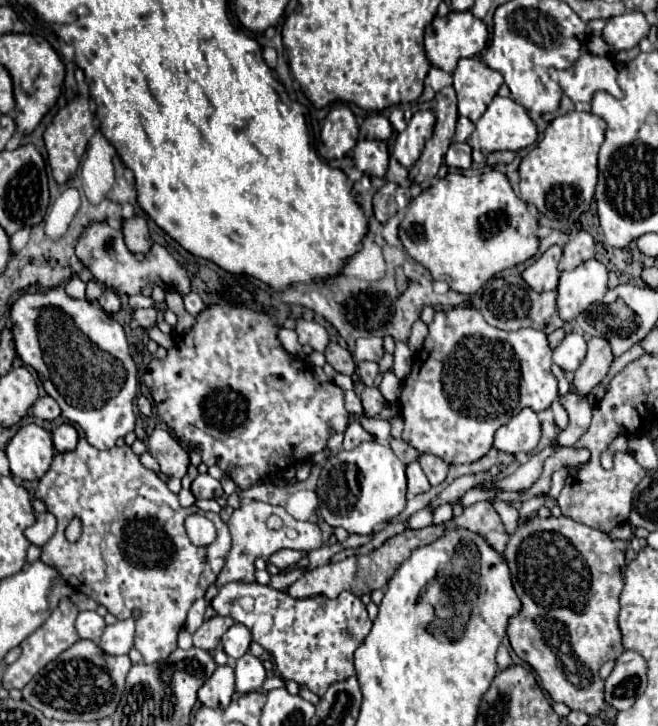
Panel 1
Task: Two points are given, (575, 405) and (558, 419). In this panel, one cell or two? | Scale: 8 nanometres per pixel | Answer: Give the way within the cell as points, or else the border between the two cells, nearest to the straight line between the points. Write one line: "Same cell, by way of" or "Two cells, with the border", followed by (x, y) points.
Two cells, with the border (558, 401), (563, 405), (563, 408), (565, 408), (567, 414), (569, 414), (569, 423), (564, 432)

